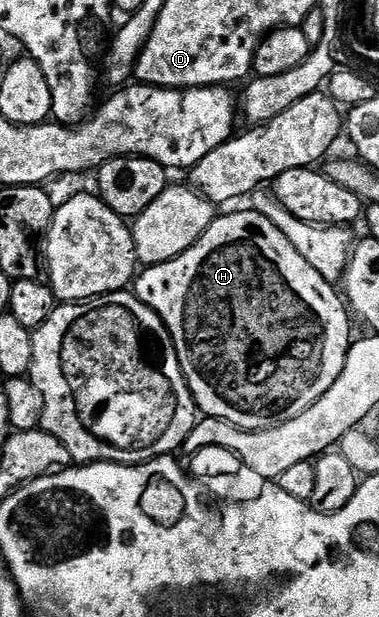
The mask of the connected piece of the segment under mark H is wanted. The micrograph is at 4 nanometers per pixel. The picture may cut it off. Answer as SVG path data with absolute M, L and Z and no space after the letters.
M254 208L246 209L239 210L236 214L220 213L200 238L185 252L181 252L181 256L156 266L146 267L136 277L133 293L153 312L157 312L157 316L161 316L171 337L171 343L175 345L174 354L181 360L183 375L187 387L191 389L191 397L195 399L196 407L206 417L220 418L246 430L268 430L293 420L293 416L301 416L301 412L317 404L317 400L321 400L321 396L325 396L325 392L333 388L333 380L337 380L337 376L341 376L345 368L347 350L353 341L353 318L344 295L332 283L327 282L325 276L321 276L321 272L317 272L317 268L313 268L313 264L309 264L309 260L305 260L305 256L301 256L297 248L293 248L293 244L289 244L285 232L281 232L281 228L277 228L268 218L258 214Z

